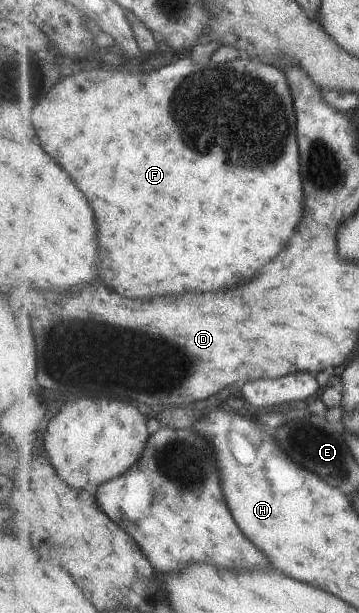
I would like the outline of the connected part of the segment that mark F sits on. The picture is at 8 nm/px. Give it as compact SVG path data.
M180 55L181 61L169 65L169 67L162 67L158 71L145 72L142 74L131 73L131 71L111 71L107 69L95 69L89 71L81 71L75 73L73 77L68 76L65 81L61 81L33 111L33 121L37 123L37 131L41 137L41 143L45 147L45 151L49 151L49 155L53 155L71 175L73 179L77 179L79 187L89 195L89 201L93 203L93 209L97 211L97 223L101 223L101 275L105 277L105 281L109 283L111 289L119 291L121 295L129 295L129 297L151 297L151 295L181 295L181 293L205 293L205 291L221 291L221 289L231 289L243 283L249 283L253 277L261 275L265 271L265 267L279 255L279 239L281 237L293 237L297 233L297 227L303 219L305 213L305 183L303 183L303 167L301 167L301 148L300 148L300 133L298 130L298 113L296 110L296 99L290 84L288 73L283 71L277 65L266 63L259 63L253 59L236 59L230 62L225 62L221 67L213 67L213 65L201 65L197 61L193 61L191 57L183 59Z

